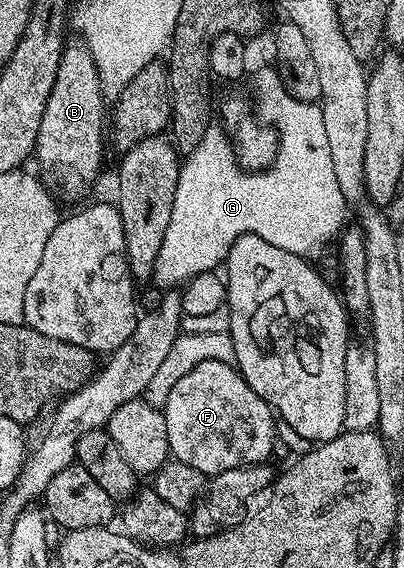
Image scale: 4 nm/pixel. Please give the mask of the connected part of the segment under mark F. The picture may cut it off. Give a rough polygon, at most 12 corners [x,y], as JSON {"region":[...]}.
{"region":[[201,361],[161,410],[204,477],[270,460],[276,416],[230,363]]}

